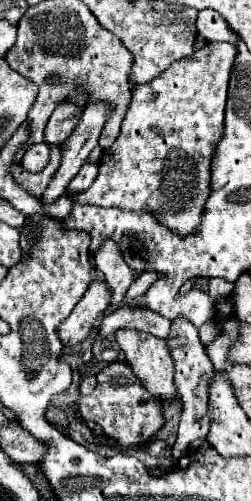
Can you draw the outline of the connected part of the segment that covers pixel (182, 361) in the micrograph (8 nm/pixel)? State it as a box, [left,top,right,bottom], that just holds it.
[165,315,213,459]

